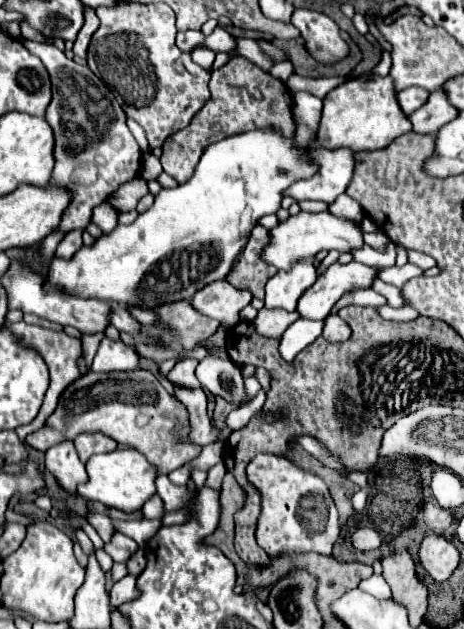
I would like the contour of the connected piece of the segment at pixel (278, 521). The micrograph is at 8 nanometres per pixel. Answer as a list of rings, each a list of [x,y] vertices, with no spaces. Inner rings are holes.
[[[258,454],[248,466],[248,480],[262,494],[262,514],[258,518],[256,540],[270,556],[302,550],[322,554],[332,552],[332,546],[340,536],[340,522],[330,490],[320,476],[300,468],[286,456]]]

